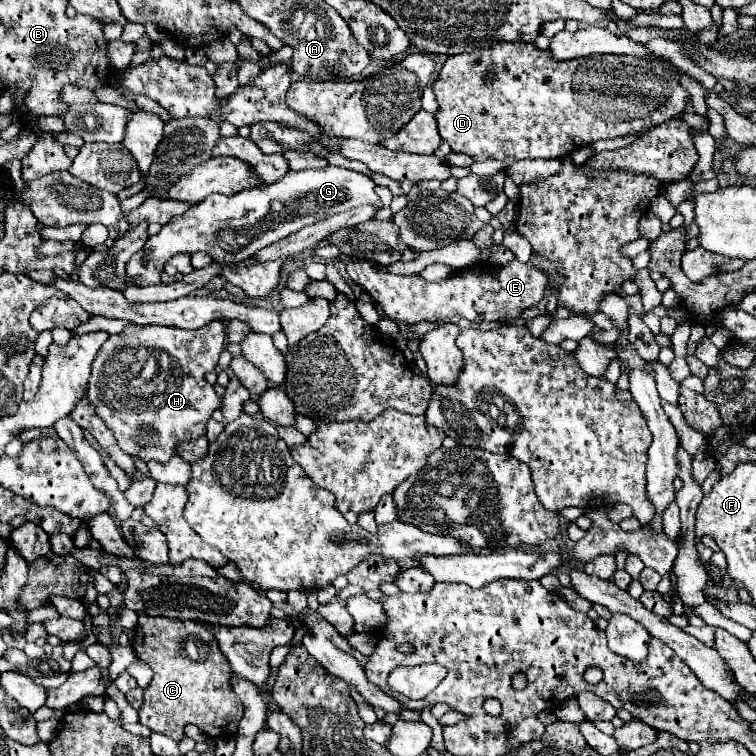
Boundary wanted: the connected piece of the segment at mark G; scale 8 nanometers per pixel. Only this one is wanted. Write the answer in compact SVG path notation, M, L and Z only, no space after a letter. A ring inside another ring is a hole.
M328 165L324 169L290 171L272 185L244 189L232 197L216 193L206 197L200 205L190 207L186 213L174 217L160 229L160 233L152 235L144 247L132 255L132 261L126 265L126 273L136 281L138 287L146 287L160 281L164 263L176 253L192 255L202 251L208 253L216 263L244 261L246 257L256 255L260 249L330 215L360 205L382 209L382 201L374 189L376 183L368 175Z

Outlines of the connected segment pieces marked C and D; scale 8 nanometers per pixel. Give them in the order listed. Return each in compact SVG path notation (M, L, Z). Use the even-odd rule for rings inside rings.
M138 613L132 647L136 657L154 671L154 679L144 689L144 705L140 709L142 725L174 741L182 741L188 723L212 739L236 735L238 723L244 717L244 705L232 689L232 669L224 661L224 655L220 655L218 641L208 625Z
M526 41L496 43L482 51L448 57L432 89L438 101L438 113L434 115L438 131L452 151L466 153L474 161L498 159L506 165L522 159L560 159L598 139L644 133L658 123L678 117L686 107L678 77L662 65L618 55L554 61L548 49L540 51L534 43ZM488 75L492 75L492 81L486 81Z

